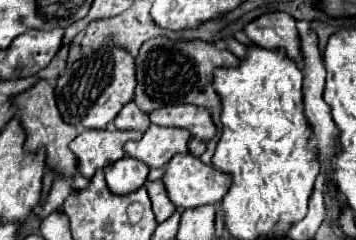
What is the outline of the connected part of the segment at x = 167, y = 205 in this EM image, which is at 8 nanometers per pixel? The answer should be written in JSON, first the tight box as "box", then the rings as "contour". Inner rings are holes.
{"box":[145,179,177,223],"contour":[[[159,179],[159,181],[153,181],[153,183],[147,183],[145,187],[147,187],[149,197],[151,197],[151,203],[153,203],[155,219],[157,219],[157,223],[163,223],[165,219],[169,219],[169,217],[175,213],[177,207],[169,201],[167,191],[165,191],[161,179]]]}

